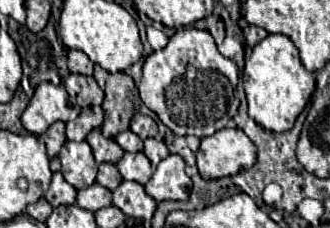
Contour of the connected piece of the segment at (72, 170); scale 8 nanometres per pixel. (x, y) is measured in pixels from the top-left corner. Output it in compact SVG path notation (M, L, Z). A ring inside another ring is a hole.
M67 141L59 153L59 159L65 181L75 189L83 189L95 183L97 161L93 159L93 151L87 141Z

